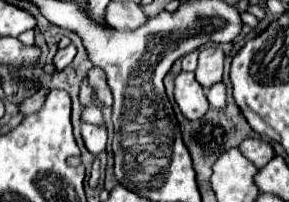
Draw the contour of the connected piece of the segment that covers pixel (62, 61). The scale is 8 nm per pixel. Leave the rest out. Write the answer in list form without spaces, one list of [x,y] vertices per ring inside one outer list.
[[[70,44],[63,49],[59,49],[53,60],[57,72],[66,68],[73,61],[76,53],[77,49],[73,44]]]

